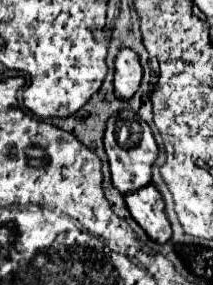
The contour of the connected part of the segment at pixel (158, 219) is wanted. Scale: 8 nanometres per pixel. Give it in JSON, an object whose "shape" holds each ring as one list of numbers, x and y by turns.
{"shape":[[153,185,143,187,141,191,133,191,133,195,125,195,125,201,133,219,141,225,149,239,161,245,171,239,171,225,165,215,165,205]]}

